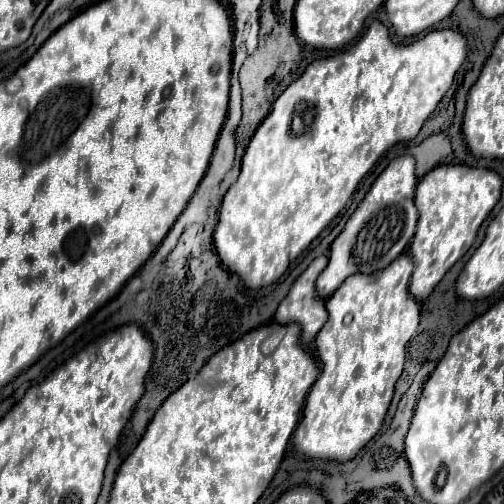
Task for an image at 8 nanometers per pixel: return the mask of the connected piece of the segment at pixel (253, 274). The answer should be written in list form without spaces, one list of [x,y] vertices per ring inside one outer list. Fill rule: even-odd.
[[[375,20],[357,44],[309,64],[301,78],[275,100],[271,114],[261,122],[245,150],[239,178],[223,196],[219,222],[213,232],[219,260],[235,272],[247,288],[265,288],[277,282],[289,264],[343,210],[375,160],[393,144],[411,140],[419,134],[423,122],[451,86],[465,56],[465,38],[457,30],[433,30],[421,40],[397,46],[391,42],[387,28]],[[301,108],[315,110],[313,122],[303,134],[291,136],[293,114]]]

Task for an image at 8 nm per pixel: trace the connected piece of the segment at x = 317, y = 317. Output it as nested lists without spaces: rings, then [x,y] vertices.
[[[327,256],[315,258],[307,270],[295,280],[289,294],[281,300],[275,320],[279,324],[295,322],[301,326],[301,342],[309,344],[327,320],[325,302],[315,294],[315,280],[327,266]]]

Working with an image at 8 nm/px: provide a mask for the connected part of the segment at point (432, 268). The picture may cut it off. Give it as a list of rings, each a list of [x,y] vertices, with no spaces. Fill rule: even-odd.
[[[441,164],[425,174],[425,178],[417,184],[415,206],[419,210],[419,222],[409,248],[415,264],[409,290],[415,298],[425,300],[447,274],[447,270],[473,246],[477,230],[497,204],[499,194],[501,178],[497,172],[487,168]]]

